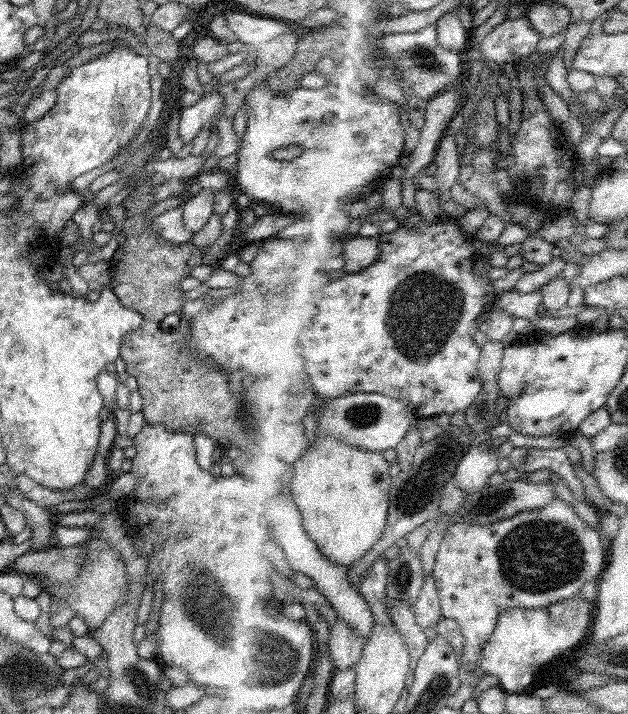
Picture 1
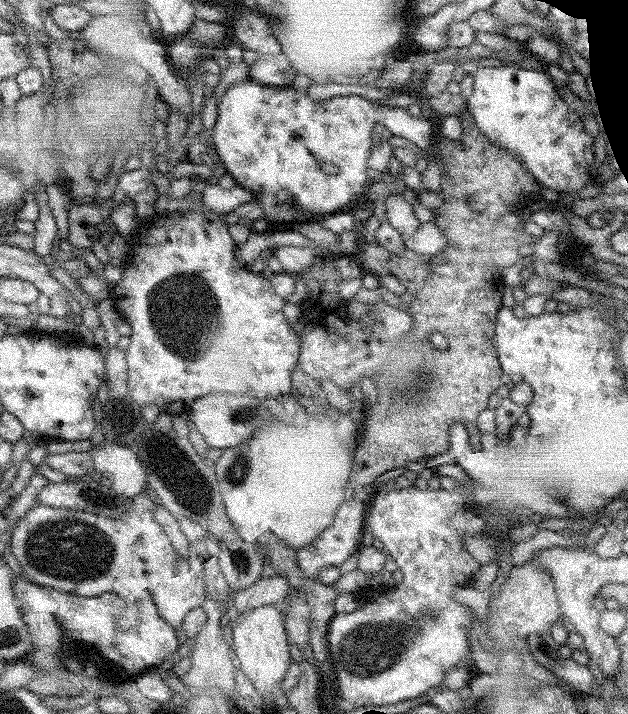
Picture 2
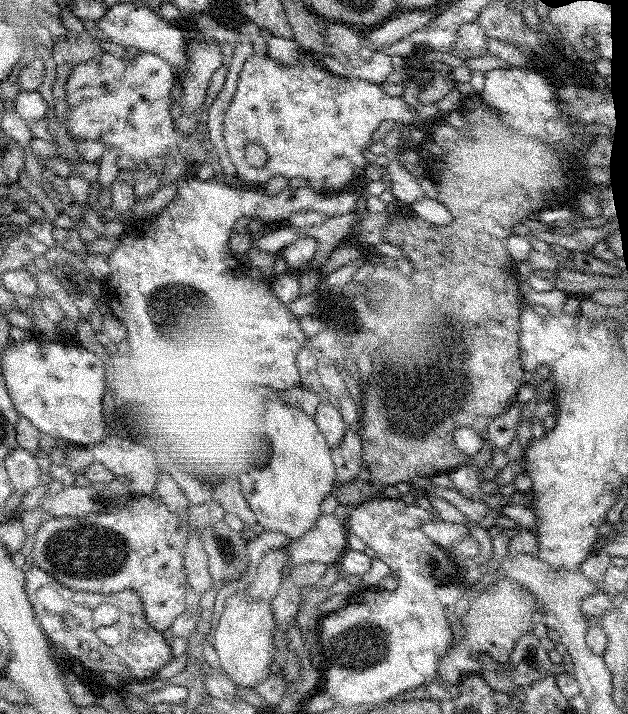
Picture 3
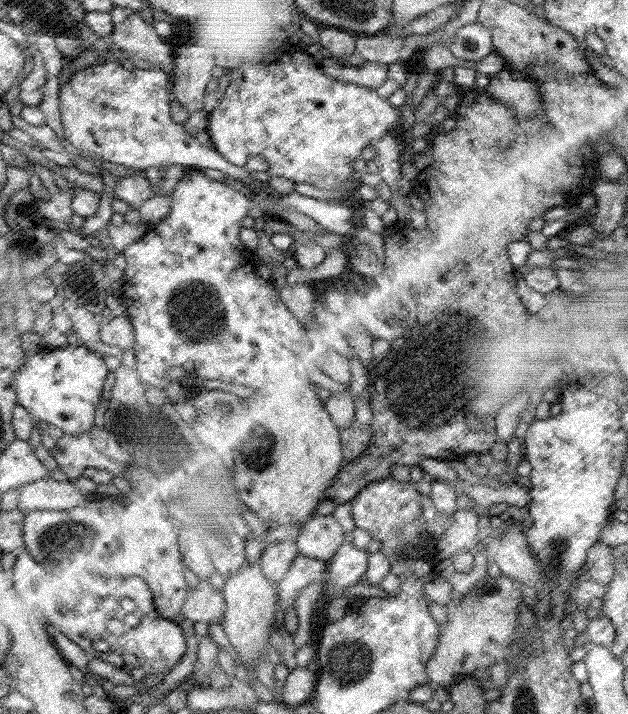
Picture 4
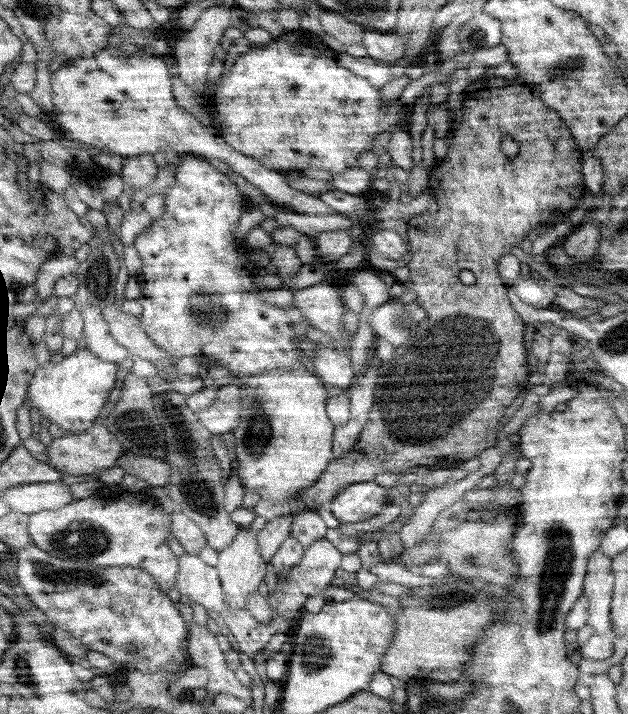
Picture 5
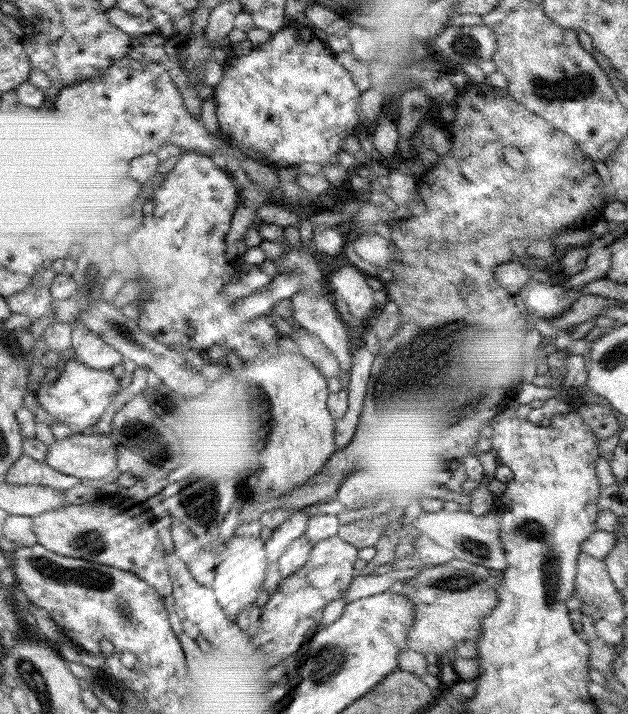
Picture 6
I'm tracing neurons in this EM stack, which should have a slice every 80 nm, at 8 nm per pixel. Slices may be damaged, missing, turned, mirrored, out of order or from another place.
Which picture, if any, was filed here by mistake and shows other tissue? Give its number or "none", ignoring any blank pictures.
none

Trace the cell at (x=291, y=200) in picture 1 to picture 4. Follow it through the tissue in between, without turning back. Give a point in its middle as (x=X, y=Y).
(x=309, y=129)

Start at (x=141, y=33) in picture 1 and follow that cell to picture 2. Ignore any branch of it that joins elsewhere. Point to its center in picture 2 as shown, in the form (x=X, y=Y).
(x=508, y=9)

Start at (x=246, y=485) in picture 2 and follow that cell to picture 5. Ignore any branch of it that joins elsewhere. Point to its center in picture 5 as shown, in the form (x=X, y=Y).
(x=285, y=442)

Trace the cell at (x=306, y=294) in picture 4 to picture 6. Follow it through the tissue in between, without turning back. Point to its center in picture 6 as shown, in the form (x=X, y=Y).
(x=316, y=314)

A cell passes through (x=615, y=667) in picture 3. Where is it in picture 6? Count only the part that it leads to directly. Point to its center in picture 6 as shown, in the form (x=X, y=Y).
(x=618, y=565)

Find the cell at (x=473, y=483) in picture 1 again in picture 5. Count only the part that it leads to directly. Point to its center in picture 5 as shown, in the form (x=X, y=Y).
(x=75, y=454)

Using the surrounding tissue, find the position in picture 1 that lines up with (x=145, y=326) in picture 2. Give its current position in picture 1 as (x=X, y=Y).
(x=465, y=325)

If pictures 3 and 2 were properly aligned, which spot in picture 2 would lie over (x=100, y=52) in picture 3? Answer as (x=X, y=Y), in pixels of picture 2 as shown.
(x=92, y=62)

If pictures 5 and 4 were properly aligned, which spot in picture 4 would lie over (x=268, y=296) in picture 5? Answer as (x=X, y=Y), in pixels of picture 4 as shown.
(x=259, y=300)

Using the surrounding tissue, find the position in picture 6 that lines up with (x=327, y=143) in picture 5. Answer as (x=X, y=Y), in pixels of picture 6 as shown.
(x=318, y=141)

